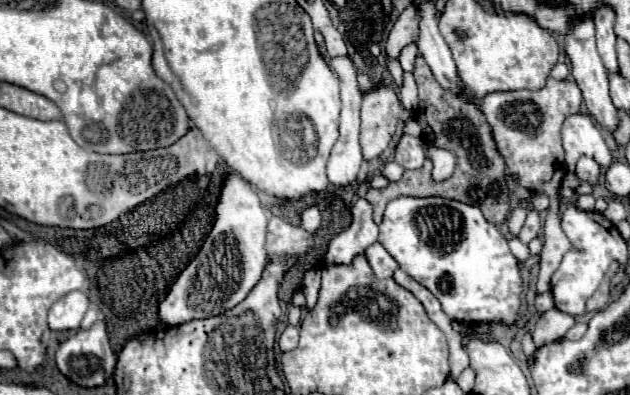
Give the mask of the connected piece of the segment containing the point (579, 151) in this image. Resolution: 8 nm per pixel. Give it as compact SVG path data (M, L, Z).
M573 113L565 119L563 129L563 149L565 149L565 165L569 171L575 169L579 157L591 157L601 167L611 165L611 151L605 145L599 129L593 125L589 113Z

